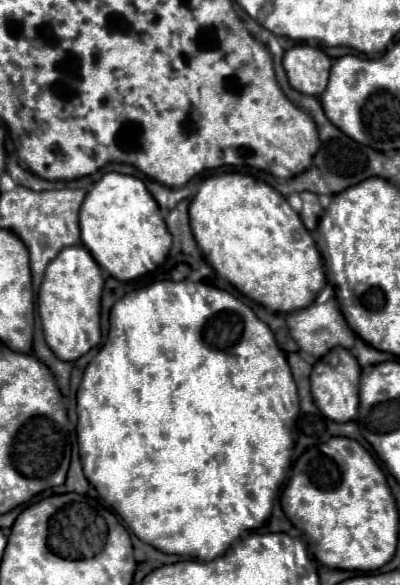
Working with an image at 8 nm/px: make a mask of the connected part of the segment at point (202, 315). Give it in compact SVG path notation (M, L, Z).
M156 281L148 287L126 293L120 301L110 309L110 329L104 347L100 353L88 363L82 383L78 387L78 445L80 445L80 461L86 479L98 491L98 495L124 519L124 523L132 529L132 533L144 543L152 545L162 553L174 553L196 559L216 559L222 555L244 531L260 529L272 513L274 499L282 489L292 449L292 425L298 415L298 395L296 383L292 379L290 367L284 351L278 349L276 339L268 325L260 321L254 311L244 305L234 295L194 281Z

